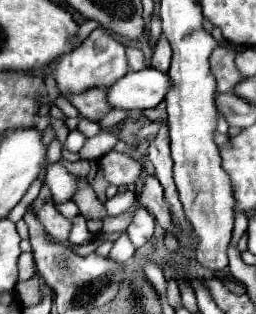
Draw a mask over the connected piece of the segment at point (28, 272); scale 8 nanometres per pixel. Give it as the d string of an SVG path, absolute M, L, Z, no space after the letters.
M24 252L24 254L20 256L18 268L20 268L20 280L28 280L30 276L34 276L36 266L34 266L34 256L32 256L32 252Z

